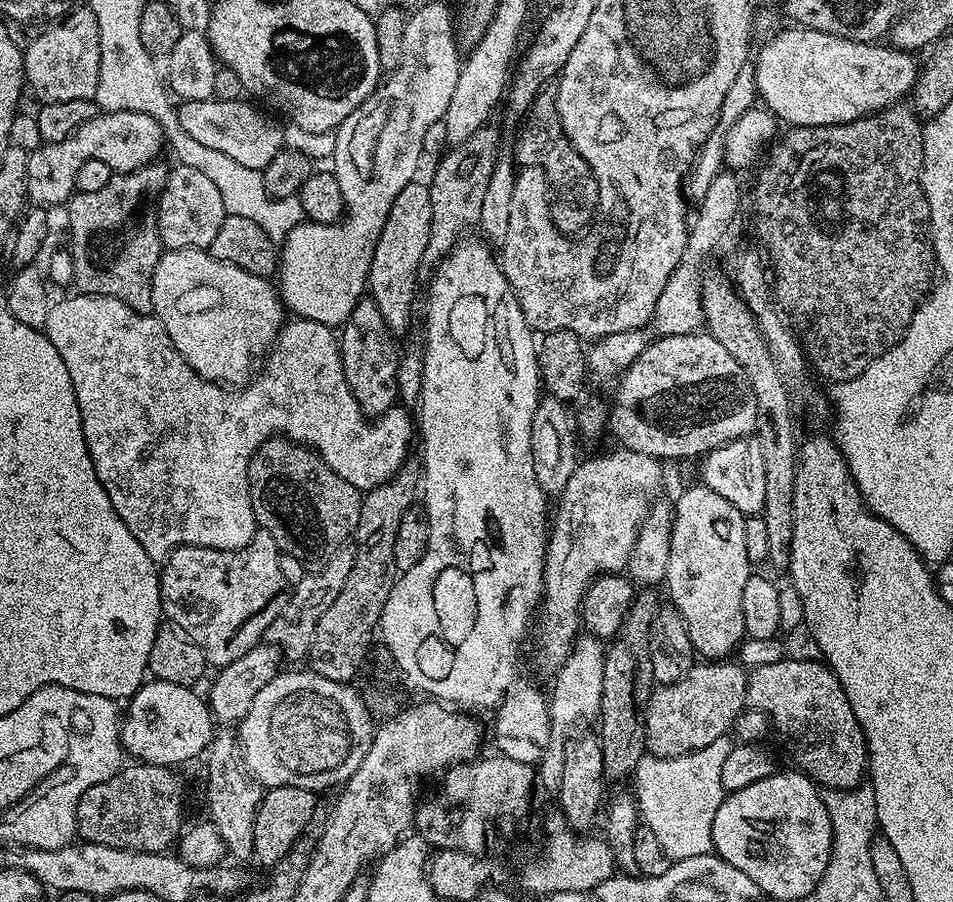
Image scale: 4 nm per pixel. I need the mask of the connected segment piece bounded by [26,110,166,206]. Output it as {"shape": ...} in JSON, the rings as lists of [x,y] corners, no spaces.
{"shape":[[[122,110],[100,112],[90,118],[90,122],[78,126],[78,130],[70,134],[70,138],[62,138],[62,142],[41,143],[39,147],[28,152],[27,199],[36,206],[49,206],[48,204],[63,205],[69,199],[76,186],[78,169],[85,162],[106,162],[113,173],[133,172],[153,163],[163,148],[165,151],[166,141],[162,126],[152,115]]]}

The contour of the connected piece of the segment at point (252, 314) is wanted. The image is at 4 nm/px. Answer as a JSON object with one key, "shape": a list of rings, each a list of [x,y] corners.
{"shape":[[[170,248],[161,251],[160,261],[152,275],[152,312],[162,322],[178,354],[182,354],[185,362],[203,380],[225,386],[243,386],[253,379],[258,361],[276,343],[276,337],[286,323],[286,309],[280,293],[268,284],[271,283],[265,277],[238,270],[238,266],[214,258],[211,251]]]}

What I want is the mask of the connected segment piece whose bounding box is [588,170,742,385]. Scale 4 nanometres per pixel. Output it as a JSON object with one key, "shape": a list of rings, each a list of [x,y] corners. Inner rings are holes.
{"shape":[[[730,170],[720,172],[714,181],[710,182],[710,187],[706,194],[699,199],[700,208],[697,216],[693,217],[690,231],[687,238],[686,250],[683,251],[682,258],[679,259],[678,266],[670,276],[670,282],[666,282],[666,287],[662,290],[662,295],[658,298],[658,305],[655,307],[655,314],[651,316],[643,328],[626,330],[617,334],[606,335],[598,341],[595,341],[588,352],[588,366],[591,383],[606,384],[617,381],[628,368],[641,356],[646,348],[660,340],[662,337],[677,337],[678,334],[688,334],[699,332],[705,325],[703,314],[703,302],[701,300],[701,288],[704,277],[704,264],[706,258],[712,250],[725,238],[729,232],[740,208],[742,200],[742,188],[737,173]]]}

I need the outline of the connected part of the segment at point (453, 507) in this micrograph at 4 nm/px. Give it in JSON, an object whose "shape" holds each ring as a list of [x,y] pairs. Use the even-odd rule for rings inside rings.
{"shape":[[[472,238],[461,239],[460,243],[439,261],[436,272],[436,278],[432,284],[432,293],[428,296],[428,330],[424,338],[424,348],[422,347],[422,355],[424,357],[424,378],[422,390],[420,391],[420,399],[418,401],[418,409],[420,408],[420,416],[418,412],[418,440],[424,443],[424,460],[422,459],[422,506],[428,515],[430,522],[430,530],[428,531],[428,541],[426,542],[426,550],[424,557],[420,559],[414,566],[410,566],[410,570],[400,572],[396,577],[396,584],[390,590],[390,598],[386,598],[386,606],[382,606],[382,614],[380,615],[380,626],[378,629],[379,639],[390,650],[390,654],[394,654],[396,659],[396,667],[400,669],[403,679],[408,680],[416,688],[421,688],[424,692],[429,692],[431,699],[436,702],[443,702],[449,706],[459,706],[468,710],[476,710],[472,708],[496,708],[500,704],[500,709],[496,712],[496,740],[500,743],[498,748],[499,755],[508,756],[510,759],[516,759],[518,762],[535,765],[537,761],[545,755],[548,742],[553,741],[552,735],[552,721],[548,715],[548,706],[550,703],[549,697],[544,696],[532,684],[527,684],[526,681],[520,680],[520,643],[524,640],[524,635],[528,632],[528,623],[533,623],[534,613],[538,608],[538,601],[544,595],[544,555],[548,552],[548,534],[550,531],[550,504],[548,508],[549,497],[538,486],[538,478],[534,474],[534,458],[532,457],[532,443],[530,442],[530,426],[534,418],[534,410],[538,406],[540,397],[542,395],[542,381],[540,379],[540,358],[538,355],[538,340],[534,335],[534,330],[526,322],[526,318],[522,314],[522,306],[518,306],[518,298],[514,294],[514,290],[510,286],[510,282],[506,278],[501,261],[492,257],[493,249],[489,247],[483,239],[468,240]]]}

